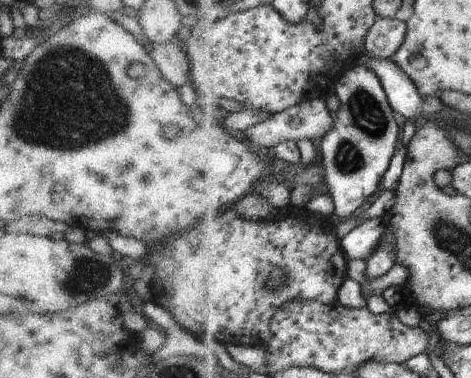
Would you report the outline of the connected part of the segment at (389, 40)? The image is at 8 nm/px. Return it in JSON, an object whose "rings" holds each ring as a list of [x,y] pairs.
{"rings":[[[378,16],[376,26],[368,35],[368,54],[380,60],[395,60],[400,48],[404,48],[406,38],[408,38],[407,22],[401,22],[400,18]]]}

